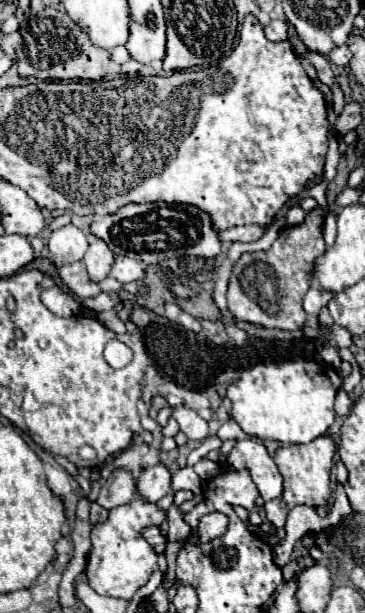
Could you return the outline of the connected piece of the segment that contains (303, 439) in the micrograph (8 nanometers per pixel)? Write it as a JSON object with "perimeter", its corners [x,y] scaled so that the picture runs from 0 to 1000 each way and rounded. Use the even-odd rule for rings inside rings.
{"perimeter":[[[786,586],[764,592],[699,592],[693,599],[660,602],[655,618],[627,625],[622,648],[633,651],[633,677],[677,710],[699,710],[715,719],[764,723],[852,723],[918,687],[912,651],[934,631],[934,612],[918,599],[896,592],[868,592],[852,586]]]}

